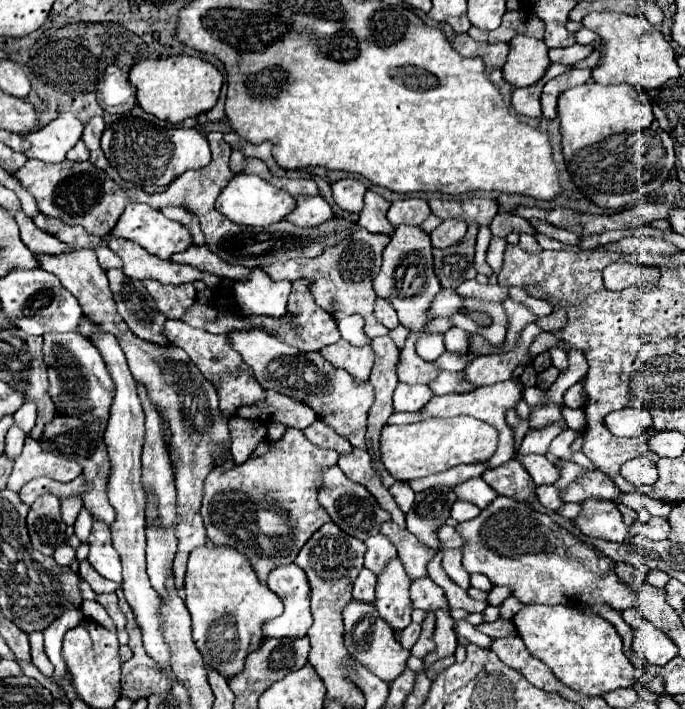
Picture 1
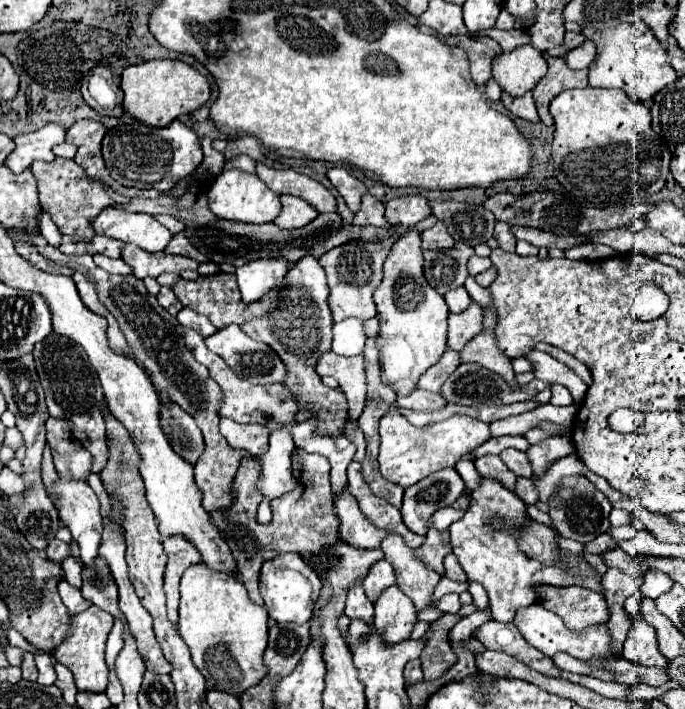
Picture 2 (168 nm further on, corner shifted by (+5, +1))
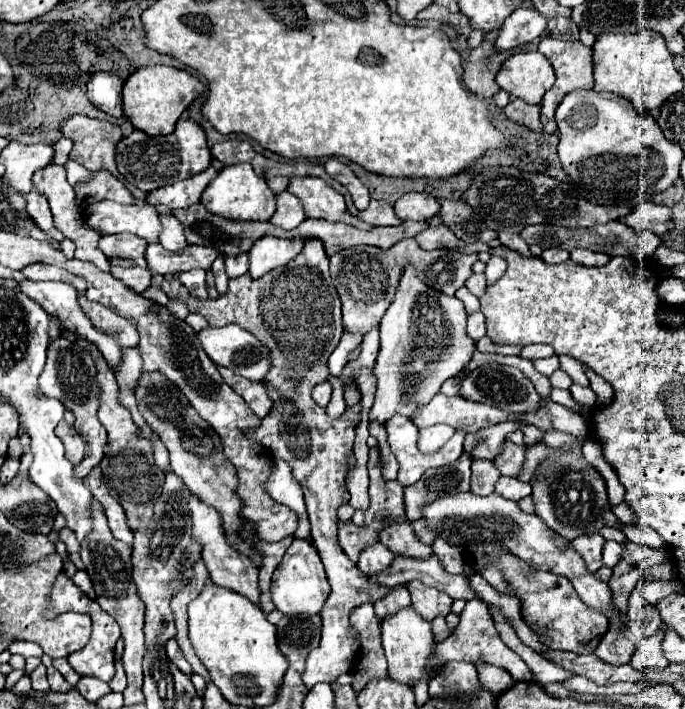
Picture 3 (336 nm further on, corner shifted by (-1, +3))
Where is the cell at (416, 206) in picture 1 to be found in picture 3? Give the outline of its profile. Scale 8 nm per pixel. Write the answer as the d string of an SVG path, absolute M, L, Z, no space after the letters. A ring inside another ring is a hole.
M406 193L402 195L396 203L394 203L394 209L396 209L396 215L406 221L406 219L412 219L412 221L426 221L434 215L438 215L440 211L440 203L438 199L434 199L432 195L428 193Z

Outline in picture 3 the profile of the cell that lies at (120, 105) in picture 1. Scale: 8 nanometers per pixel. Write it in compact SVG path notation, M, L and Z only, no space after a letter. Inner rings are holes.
M98 71L88 81L88 99L104 113L122 117L122 85L124 81L114 73Z

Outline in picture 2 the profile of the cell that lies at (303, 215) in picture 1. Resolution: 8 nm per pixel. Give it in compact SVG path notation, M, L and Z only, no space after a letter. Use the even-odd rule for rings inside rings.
M280 195L280 201L282 201L282 211L274 219L274 225L282 227L282 229L304 227L318 215L318 211L310 203L304 203L304 199L300 199L300 197Z

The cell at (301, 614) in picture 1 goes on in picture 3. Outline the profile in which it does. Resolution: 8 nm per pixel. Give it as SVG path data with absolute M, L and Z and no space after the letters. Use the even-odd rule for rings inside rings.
M294 539L294 543L286 549L282 563L272 573L270 593L272 593L274 605L280 613L286 613L286 615L300 615L300 613L316 615L316 613L322 611L322 605L324 605L324 601L330 593L330 585L328 585L328 579L326 579L324 565L318 557L318 551L308 541Z

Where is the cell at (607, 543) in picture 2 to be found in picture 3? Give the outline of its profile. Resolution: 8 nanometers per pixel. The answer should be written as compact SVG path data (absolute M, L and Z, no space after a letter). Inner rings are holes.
M594 533L594 535L582 535L572 541L574 549L584 557L588 569L594 573L602 567L602 547L604 547L604 537Z

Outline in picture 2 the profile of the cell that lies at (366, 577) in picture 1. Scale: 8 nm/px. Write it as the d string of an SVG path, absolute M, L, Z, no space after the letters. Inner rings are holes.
M356 585L348 591L348 599L346 599L346 609L344 613L350 619L362 619L364 623L372 625L374 619L374 605L368 601L368 597L364 595L364 587Z

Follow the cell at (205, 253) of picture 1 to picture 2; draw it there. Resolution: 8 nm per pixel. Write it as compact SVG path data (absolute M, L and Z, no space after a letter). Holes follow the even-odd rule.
M176 233L176 235L172 235L172 239L170 239L170 243L168 243L168 247L164 249L166 253L170 253L170 255L184 255L184 257L192 257L192 259L196 259L196 261L204 261L204 257L200 255L200 251L196 251L196 247L186 239L186 235L184 233Z

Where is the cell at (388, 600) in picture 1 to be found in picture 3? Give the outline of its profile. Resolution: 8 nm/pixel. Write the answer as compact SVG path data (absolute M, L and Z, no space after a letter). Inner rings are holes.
M404 607L392 617L386 617L382 621L382 641L384 641L384 651L388 659L388 675L400 683L414 685L422 677L422 673L428 671L426 657L434 649L434 635L432 635L432 623L422 621L418 613L414 613L414 607Z

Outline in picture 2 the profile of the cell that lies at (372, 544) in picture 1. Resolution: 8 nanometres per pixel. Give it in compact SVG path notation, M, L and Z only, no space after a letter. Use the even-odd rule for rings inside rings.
M384 559L384 561L378 561L374 567L370 567L366 579L364 579L364 593L368 599L372 599L372 603L376 603L378 595L392 587L396 583L396 577L394 577L394 569L392 565Z

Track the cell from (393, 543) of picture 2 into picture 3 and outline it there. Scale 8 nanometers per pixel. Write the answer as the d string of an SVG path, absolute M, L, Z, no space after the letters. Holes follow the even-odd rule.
M408 581L406 587L410 589L412 595L412 607L428 621L432 621L438 615L448 615L450 613L450 605L452 605L452 597L424 585L422 581Z

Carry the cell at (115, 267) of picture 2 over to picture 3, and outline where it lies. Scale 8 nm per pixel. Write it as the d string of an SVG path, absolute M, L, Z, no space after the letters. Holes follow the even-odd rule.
M112 265L112 275L116 279L122 279L126 285L130 285L134 291L144 291L150 285L150 277L152 273L148 269L142 269L138 265L134 267L120 267L120 265Z

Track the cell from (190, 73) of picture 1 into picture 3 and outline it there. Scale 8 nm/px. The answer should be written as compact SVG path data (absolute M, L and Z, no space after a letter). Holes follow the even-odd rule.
M150 65L136 69L124 83L124 115L132 121L136 129L142 129L148 135L170 135L176 121L186 111L186 107L196 101L206 91L206 85L190 75L184 69L168 65Z

